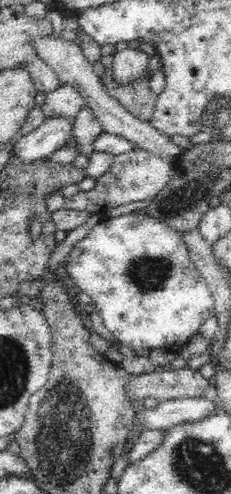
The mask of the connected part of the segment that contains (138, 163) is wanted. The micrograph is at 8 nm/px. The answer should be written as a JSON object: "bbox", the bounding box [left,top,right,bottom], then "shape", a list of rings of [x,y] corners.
{"bbox":[63,148,172,215],"shape":[[[141,148],[129,150],[129,152],[115,156],[111,168],[96,179],[93,189],[79,191],[66,198],[63,208],[104,215],[107,210],[113,210],[121,204],[150,201],[169,182],[171,171],[172,163],[168,160]]]}

